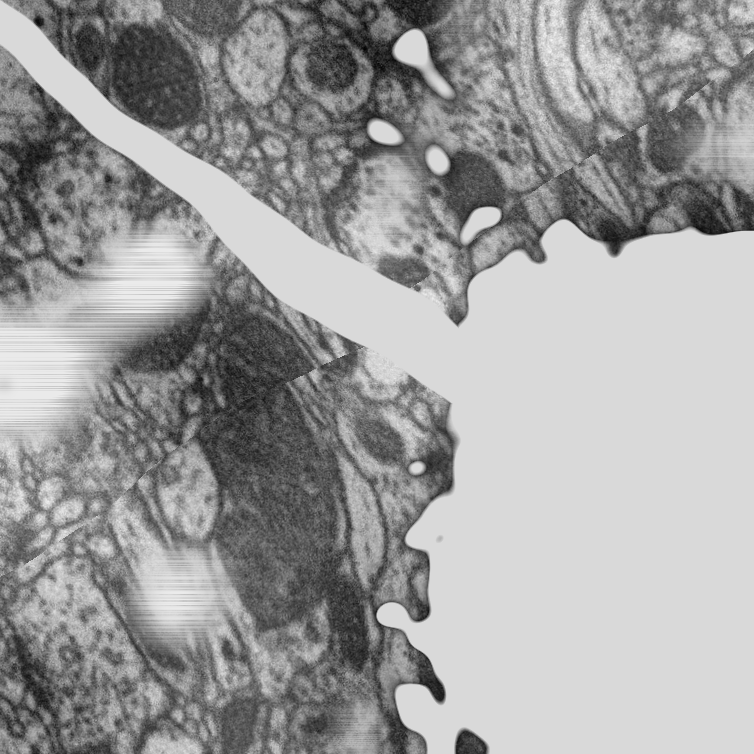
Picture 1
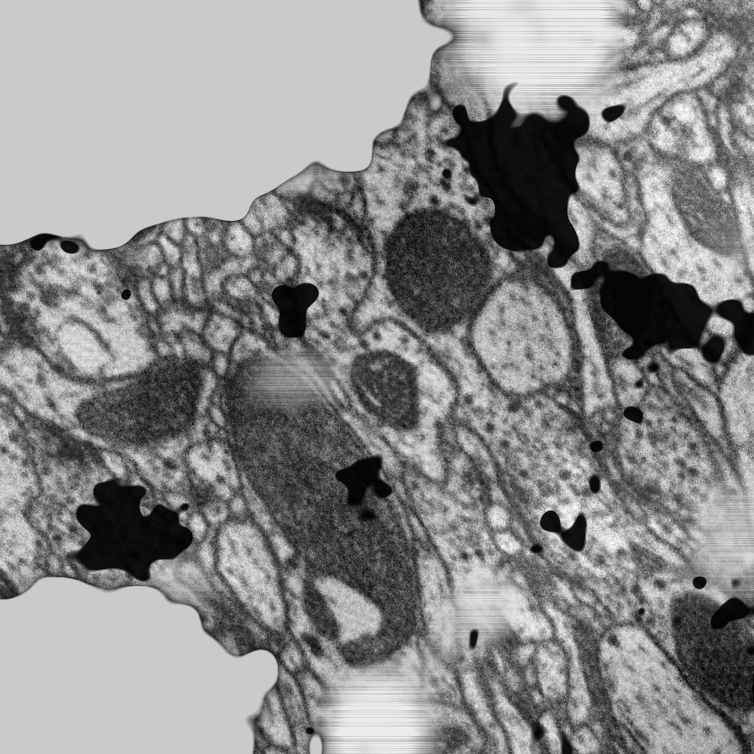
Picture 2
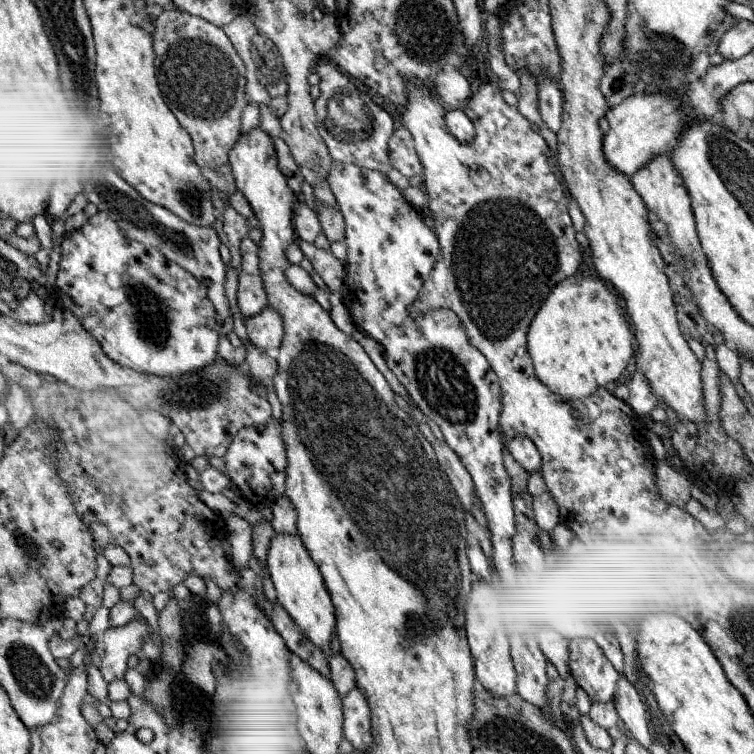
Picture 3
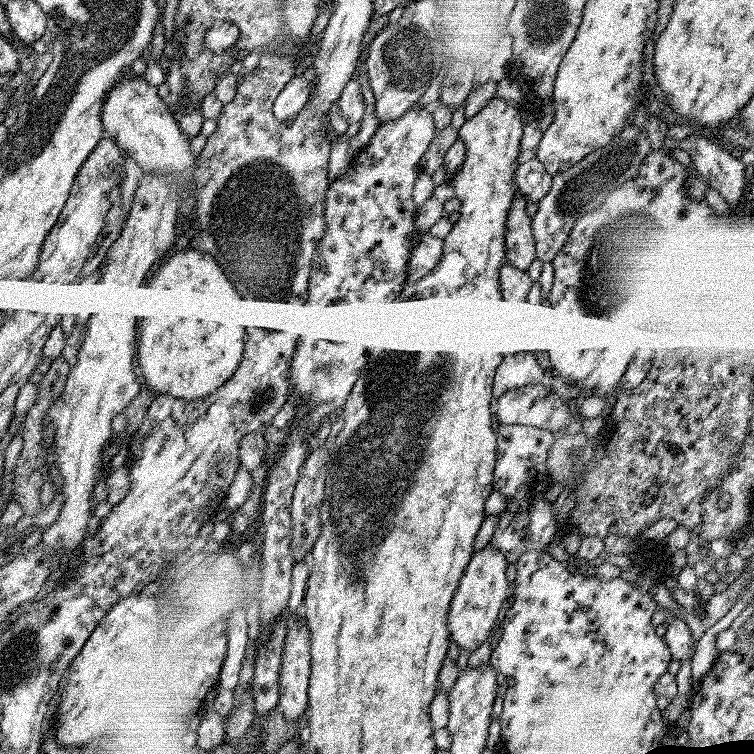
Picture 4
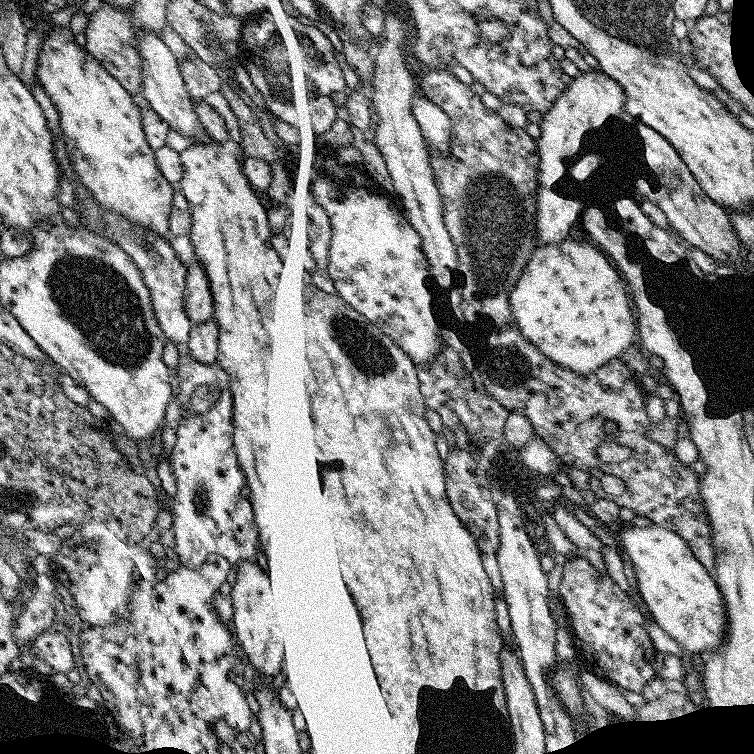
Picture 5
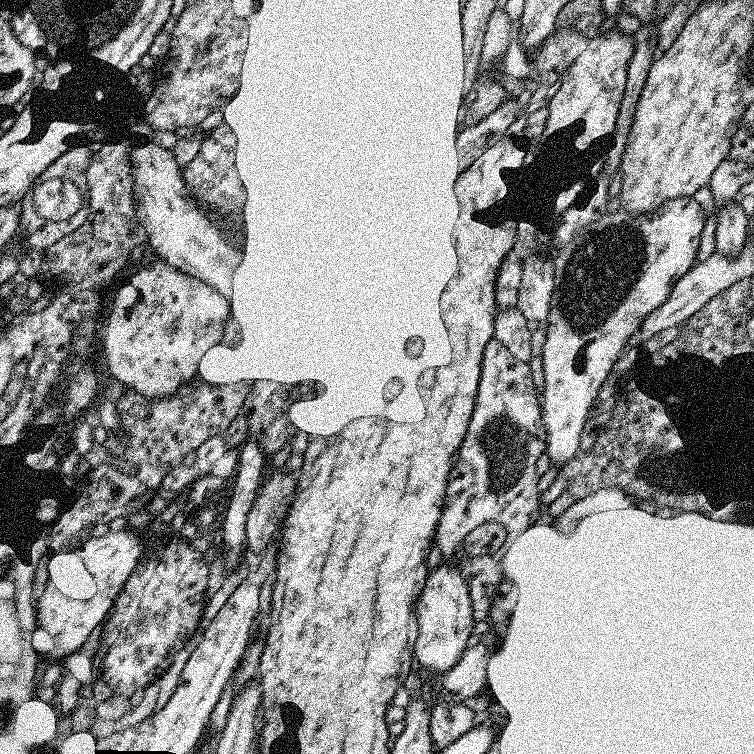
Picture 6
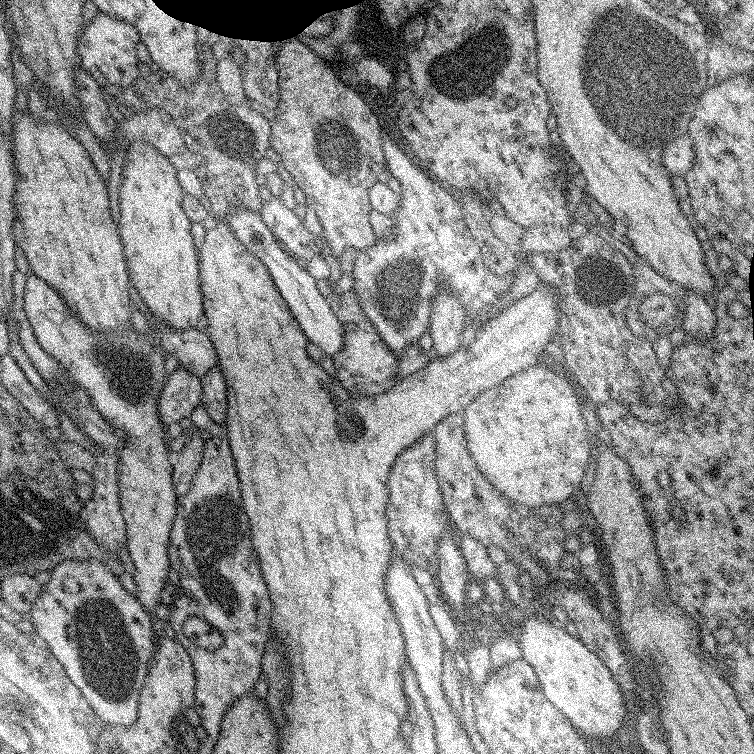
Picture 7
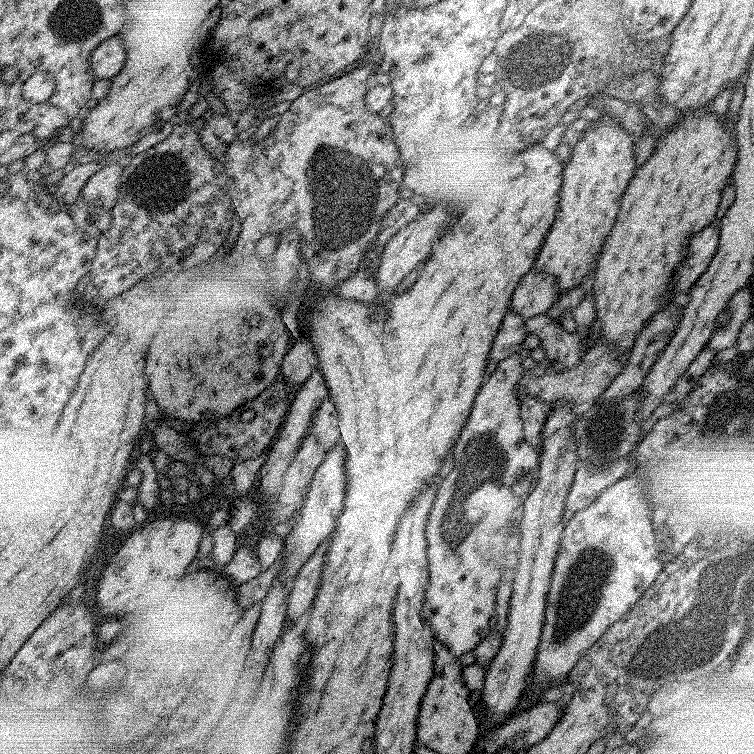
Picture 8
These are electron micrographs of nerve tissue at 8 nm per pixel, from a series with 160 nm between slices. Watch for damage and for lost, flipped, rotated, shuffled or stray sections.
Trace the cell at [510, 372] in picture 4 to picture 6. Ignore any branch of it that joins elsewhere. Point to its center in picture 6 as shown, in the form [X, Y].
[496, 481]

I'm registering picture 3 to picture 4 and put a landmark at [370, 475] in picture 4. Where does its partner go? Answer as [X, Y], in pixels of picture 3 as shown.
[405, 488]

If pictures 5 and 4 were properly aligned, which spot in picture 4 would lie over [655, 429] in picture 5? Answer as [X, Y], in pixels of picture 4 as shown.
[137, 488]

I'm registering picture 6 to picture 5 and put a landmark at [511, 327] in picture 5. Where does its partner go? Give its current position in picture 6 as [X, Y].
[218, 339]

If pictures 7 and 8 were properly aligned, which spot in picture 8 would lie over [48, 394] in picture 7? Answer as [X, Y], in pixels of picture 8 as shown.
[677, 346]

